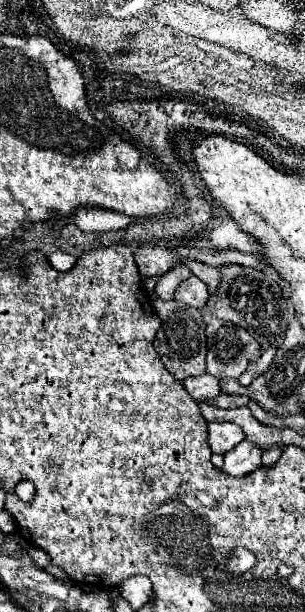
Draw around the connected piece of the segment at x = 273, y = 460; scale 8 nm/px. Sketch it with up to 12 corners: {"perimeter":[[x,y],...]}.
{"perimeter":[[276,446],[262,453],[262,465],[274,466],[283,448]]}

